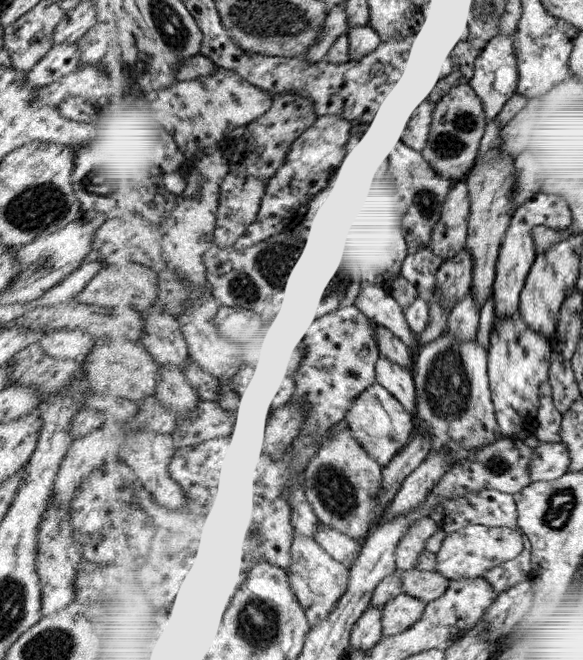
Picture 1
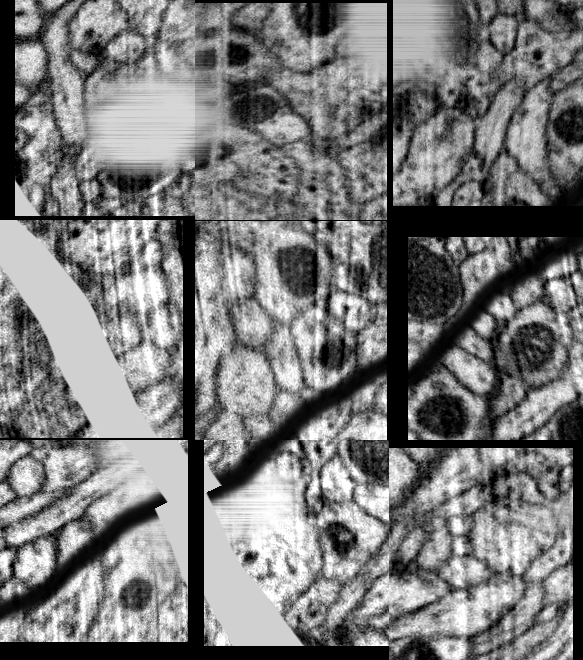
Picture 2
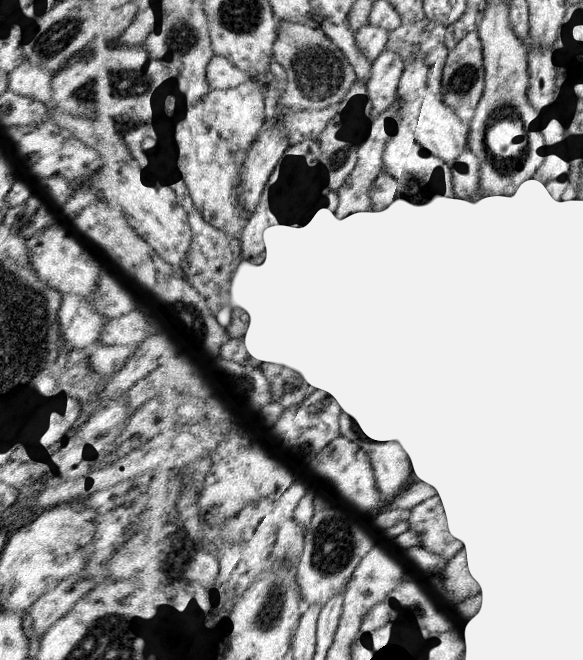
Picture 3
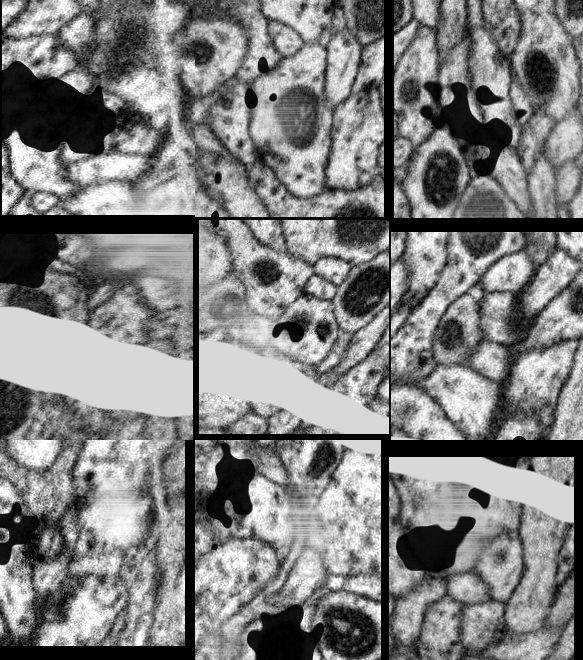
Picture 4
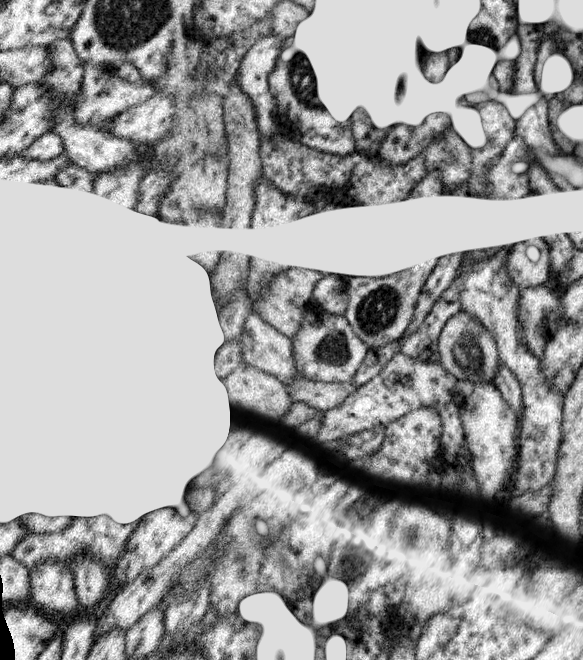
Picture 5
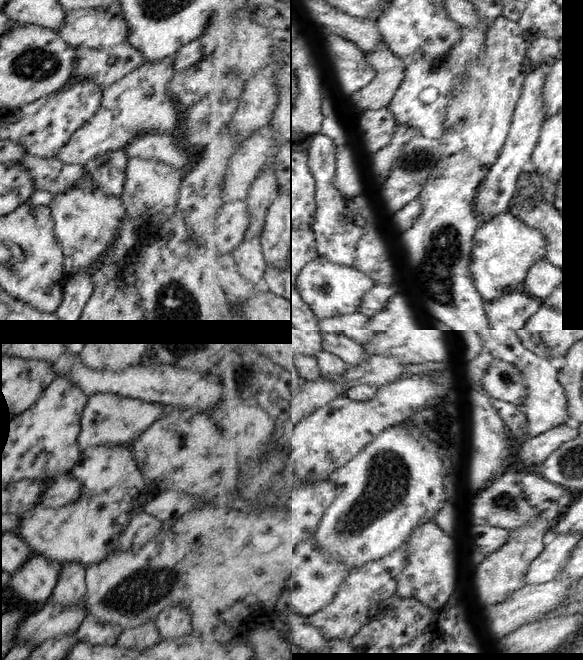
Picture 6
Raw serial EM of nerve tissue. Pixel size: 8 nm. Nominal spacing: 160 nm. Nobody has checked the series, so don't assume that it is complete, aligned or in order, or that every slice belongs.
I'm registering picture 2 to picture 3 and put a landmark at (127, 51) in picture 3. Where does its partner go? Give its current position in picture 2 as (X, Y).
(253, 23)

